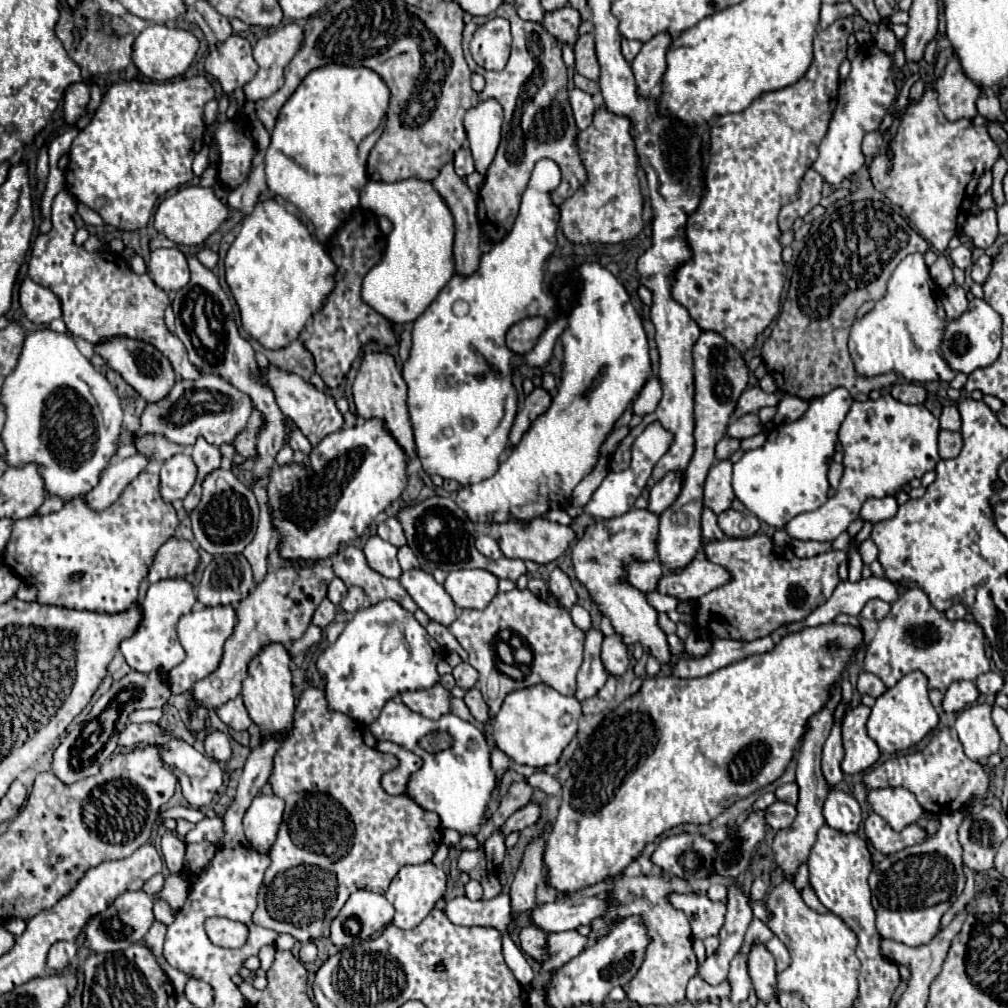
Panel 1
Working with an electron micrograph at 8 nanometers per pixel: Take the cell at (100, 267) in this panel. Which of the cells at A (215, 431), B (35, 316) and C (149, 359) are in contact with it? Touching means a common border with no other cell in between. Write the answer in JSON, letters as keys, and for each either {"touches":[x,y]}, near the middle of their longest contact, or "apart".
{"A":{"touches":[189,379]},"B":{"touches":[50,291]},"C":{"touches":[146,343]}}

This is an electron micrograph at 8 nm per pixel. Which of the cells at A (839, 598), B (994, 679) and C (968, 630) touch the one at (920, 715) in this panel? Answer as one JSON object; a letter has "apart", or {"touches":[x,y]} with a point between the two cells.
{"A":"apart","B":"apart","C":{"touches":[909,673]}}

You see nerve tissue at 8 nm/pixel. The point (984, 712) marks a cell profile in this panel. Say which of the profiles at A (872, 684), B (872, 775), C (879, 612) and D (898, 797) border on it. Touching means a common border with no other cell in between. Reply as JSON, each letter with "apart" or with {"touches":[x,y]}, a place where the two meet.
{"A":"apart","B":{"touches":[963,749]},"C":"apart","D":"apart"}

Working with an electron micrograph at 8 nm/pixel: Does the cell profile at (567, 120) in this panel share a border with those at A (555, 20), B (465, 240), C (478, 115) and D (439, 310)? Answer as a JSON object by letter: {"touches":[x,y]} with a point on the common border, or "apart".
{"A":{"touches":[551,35]},"B":{"touches":[477,213]},"C":{"touches":[500,132]},"D":{"touches":[526,189]}}

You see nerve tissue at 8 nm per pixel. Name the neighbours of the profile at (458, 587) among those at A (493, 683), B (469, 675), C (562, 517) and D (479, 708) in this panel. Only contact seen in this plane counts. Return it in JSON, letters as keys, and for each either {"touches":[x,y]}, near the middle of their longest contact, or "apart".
{"A":{"touches":[479,609]},"B":"apart","C":"apart","D":"apart"}

